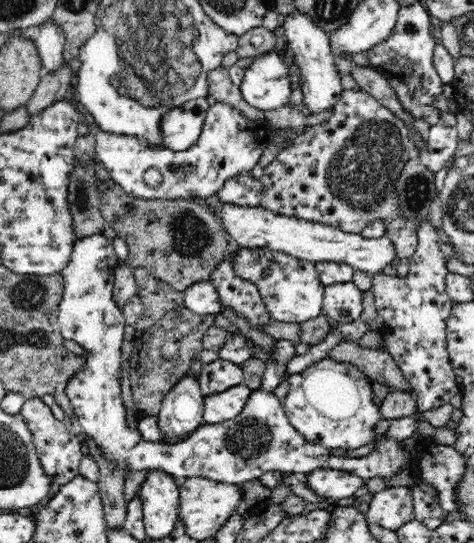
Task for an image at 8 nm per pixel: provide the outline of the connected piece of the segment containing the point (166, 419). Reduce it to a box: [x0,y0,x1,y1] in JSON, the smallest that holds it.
[158,373,204,441]

